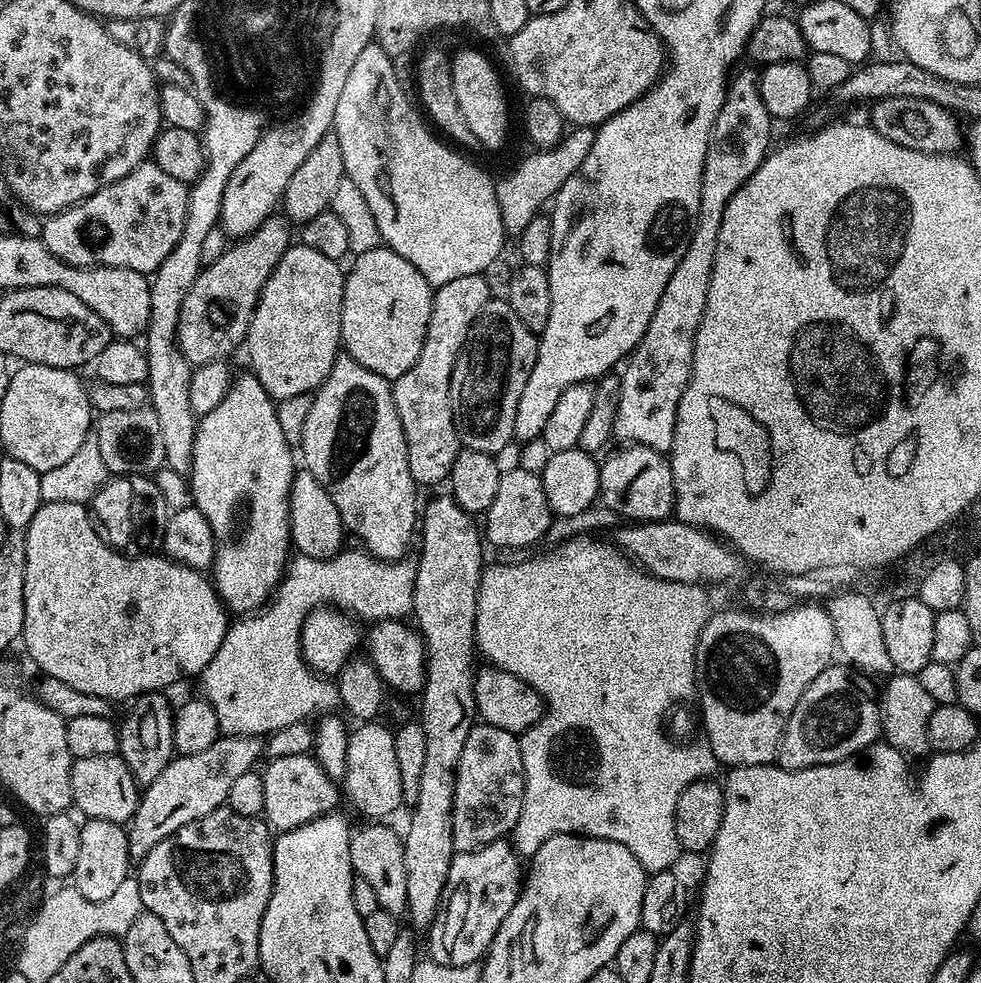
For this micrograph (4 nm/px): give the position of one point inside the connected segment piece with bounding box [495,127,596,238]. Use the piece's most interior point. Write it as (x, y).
(522, 191)

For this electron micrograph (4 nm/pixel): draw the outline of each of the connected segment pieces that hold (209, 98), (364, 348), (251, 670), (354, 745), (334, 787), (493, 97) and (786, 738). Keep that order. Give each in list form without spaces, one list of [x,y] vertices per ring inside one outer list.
[[[171,13],[167,26],[163,55],[169,56],[192,79],[191,87],[199,96],[206,117],[202,129],[204,172],[196,179],[196,183],[189,187],[186,226],[182,230],[182,238],[178,238],[178,246],[174,246],[174,250],[166,254],[166,262],[162,262],[162,266],[158,266],[151,277],[150,318],[146,329],[148,399],[154,414],[158,414],[158,427],[162,429],[164,463],[174,471],[184,474],[192,466],[198,418],[190,406],[190,378],[194,368],[176,345],[178,310],[182,310],[182,302],[200,273],[202,242],[206,234],[210,234],[210,230],[217,228],[220,223],[222,194],[226,194],[226,182],[230,182],[230,174],[234,174],[238,162],[242,162],[242,158],[246,158],[246,154],[254,150],[265,128],[260,124],[260,116],[256,116],[256,112],[236,112],[236,108],[228,108],[224,100],[216,100],[216,96],[212,96],[212,88],[208,88],[208,68],[204,68],[202,62],[204,56],[200,56],[200,48],[196,48],[196,40],[192,40],[188,24],[180,20],[178,13]]]
[[[386,246],[375,248],[369,252],[359,253],[355,259],[356,261],[352,264],[352,272],[350,268],[350,271],[344,278],[344,301],[342,302],[342,322],[340,323],[342,348],[347,355],[353,356],[359,364],[366,366],[366,370],[374,370],[374,374],[385,376],[389,382],[395,382],[402,374],[406,374],[406,370],[410,370],[410,366],[414,366],[414,362],[422,350],[422,342],[426,338],[426,326],[430,322],[434,288],[433,285],[426,282],[426,278],[422,278],[422,274],[418,274],[418,270],[414,270],[414,266],[410,266],[410,262],[406,262],[406,258],[394,254]]]
[[[341,550],[329,560],[306,558],[296,554],[289,559],[284,569],[284,577],[272,594],[272,599],[255,614],[245,615],[229,627],[218,654],[210,658],[204,671],[198,677],[203,699],[207,700],[218,718],[218,726],[225,736],[258,736],[267,738],[272,733],[294,722],[305,722],[315,712],[328,714],[340,705],[340,695],[335,683],[322,677],[309,668],[300,653],[300,631],[306,618],[315,608],[335,606],[347,610],[361,621],[379,622],[381,620],[404,620],[412,616],[414,602],[414,582],[416,566],[411,559],[379,560],[367,550],[348,552]]]
[[[360,722],[348,732],[342,792],[364,818],[388,818],[402,804],[402,774],[398,774],[394,755],[393,729],[380,723]]]
[[[290,754],[290,758],[268,760],[262,768],[266,793],[266,806],[262,813],[269,829],[277,833],[289,832],[314,818],[326,816],[337,811],[342,804],[342,792],[337,781],[327,776],[326,770],[316,761],[315,755]]]
[[[464,48],[457,56],[451,57],[454,74],[454,94],[458,97],[458,106],[474,133],[477,145],[484,148],[500,148],[508,140],[508,96],[504,93],[504,84],[500,81],[500,72],[476,48]]]
[[[844,662],[833,663],[822,670],[822,674],[818,674],[818,678],[814,678],[814,682],[806,686],[802,698],[798,698],[798,706],[794,706],[794,714],[790,714],[786,722],[786,730],[780,740],[779,767],[794,769],[813,768],[819,764],[839,764],[841,760],[856,756],[871,744],[877,743],[882,736],[880,704],[877,693],[876,696],[872,693],[871,682],[873,681],[865,673]]]

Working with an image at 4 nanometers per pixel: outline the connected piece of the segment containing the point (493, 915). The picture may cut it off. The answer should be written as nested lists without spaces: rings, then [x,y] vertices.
[[[507,839],[495,840],[469,852],[456,852],[450,862],[450,874],[444,887],[444,902],[436,921],[427,929],[428,952],[433,962],[442,966],[460,967],[483,961],[488,948],[498,934],[498,926],[514,910],[514,902],[520,897],[522,887],[522,857]]]

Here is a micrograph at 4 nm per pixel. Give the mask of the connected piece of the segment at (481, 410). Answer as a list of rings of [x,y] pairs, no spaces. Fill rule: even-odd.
[[[489,299],[487,306],[478,314],[474,326],[470,326],[470,334],[458,354],[458,362],[454,362],[454,374],[450,378],[452,417],[463,447],[499,454],[502,446],[513,443],[514,414],[518,414],[518,398],[522,398],[526,378],[530,378],[530,370],[534,370],[537,343],[537,333],[522,326],[518,314],[510,310],[507,299]]]

